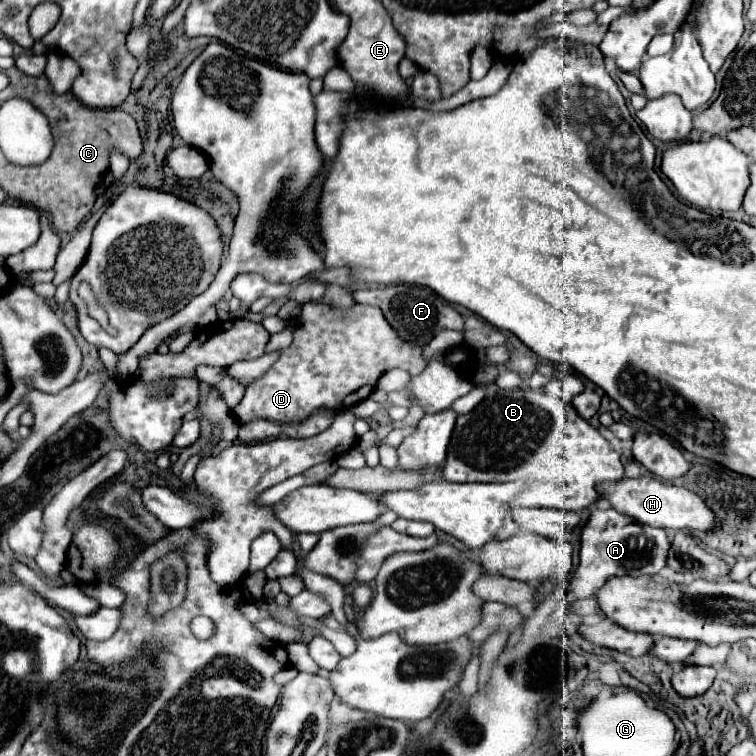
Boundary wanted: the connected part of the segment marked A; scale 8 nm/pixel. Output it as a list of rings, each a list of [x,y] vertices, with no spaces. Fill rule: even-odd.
[[[607,509],[607,511],[591,511],[587,523],[579,535],[579,567],[577,567],[577,591],[575,583],[571,585],[573,591],[565,591],[567,597],[587,599],[591,597],[603,583],[605,577],[611,575],[657,575],[659,569],[667,565],[667,551],[671,547],[663,529],[643,527],[625,515]]]

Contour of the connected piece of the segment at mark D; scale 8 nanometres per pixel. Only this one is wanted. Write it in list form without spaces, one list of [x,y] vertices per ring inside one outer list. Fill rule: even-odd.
[[[307,303],[301,311],[301,323],[293,333],[293,343],[281,351],[281,357],[265,375],[247,387],[243,401],[233,413],[241,423],[253,417],[297,423],[319,407],[341,409],[357,405],[373,393],[381,373],[391,367],[401,367],[417,375],[425,365],[427,361],[421,355],[421,347],[401,341],[397,333],[391,331],[381,309],[361,303],[347,309]],[[363,387],[365,393],[357,395]]]

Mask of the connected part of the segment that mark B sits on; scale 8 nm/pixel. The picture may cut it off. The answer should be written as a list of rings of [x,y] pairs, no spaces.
[[[497,389],[473,411],[457,417],[441,475],[451,483],[523,481],[527,483],[527,491],[513,499],[513,507],[557,507],[579,511],[599,497],[595,491],[597,481],[617,481],[623,477],[623,465],[621,455],[613,451],[609,441],[589,425],[569,401],[533,389]]]

